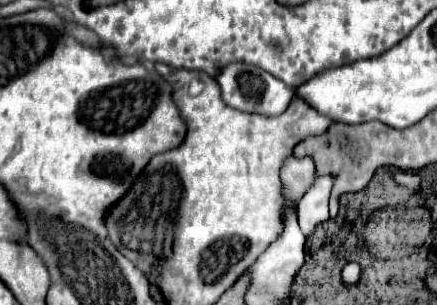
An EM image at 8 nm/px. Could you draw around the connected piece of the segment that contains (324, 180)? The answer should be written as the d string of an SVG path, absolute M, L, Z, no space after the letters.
M320 177L310 191L300 199L298 203L298 223L300 229L306 237L314 235L316 225L330 219L328 205L330 198L330 189L332 189L332 177Z

